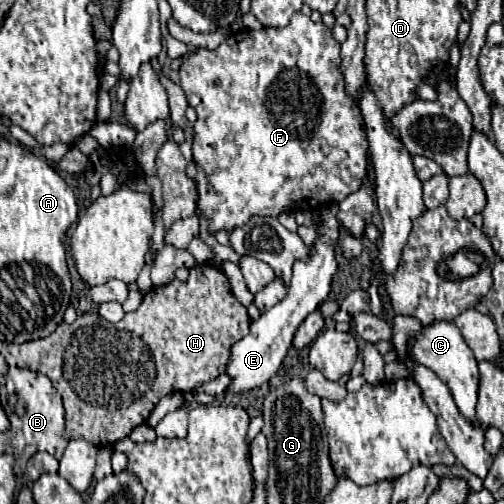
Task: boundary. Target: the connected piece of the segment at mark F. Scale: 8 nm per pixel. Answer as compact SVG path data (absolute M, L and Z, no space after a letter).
M295 12L285 28L263 28L263 30L241 30L231 34L219 48L207 50L197 48L181 64L181 88L185 90L189 106L197 112L195 138L193 138L193 160L197 164L197 186L199 186L199 210L207 218L209 234L219 230L233 232L243 226L251 216L279 216L283 210L313 210L323 202L341 202L349 194L357 192L367 176L367 136L363 130L363 116L357 110L355 100L345 90L345 78L341 72L341 44L333 38L331 30L323 22L313 22L303 12Z

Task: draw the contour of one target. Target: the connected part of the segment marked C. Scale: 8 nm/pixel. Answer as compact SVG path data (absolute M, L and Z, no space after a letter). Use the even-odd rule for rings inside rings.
M433 320L429 326L423 326L413 342L411 354L415 360L427 368L431 368L439 380L443 380L455 398L457 408L471 420L475 422L475 402L477 402L477 386L479 386L479 368L477 360L463 342L463 336L459 328L449 322L449 320Z

